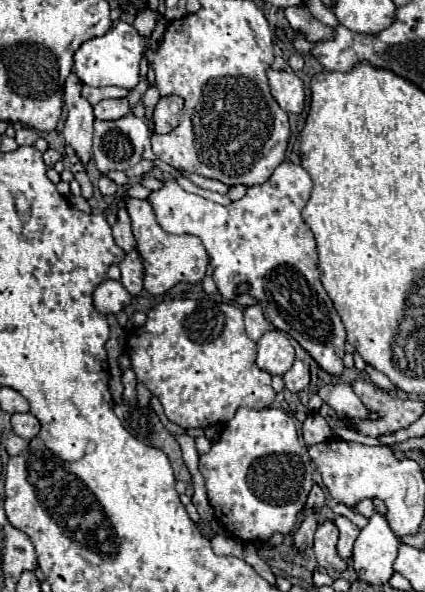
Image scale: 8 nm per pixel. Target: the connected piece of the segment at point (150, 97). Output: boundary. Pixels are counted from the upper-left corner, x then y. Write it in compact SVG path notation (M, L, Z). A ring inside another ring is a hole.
M149 85L147 91L145 91L145 97L143 97L143 99L145 99L145 113L147 113L149 119L151 119L151 109L153 109L155 103L159 101L159 97L161 97L161 95L159 95L157 85Z

